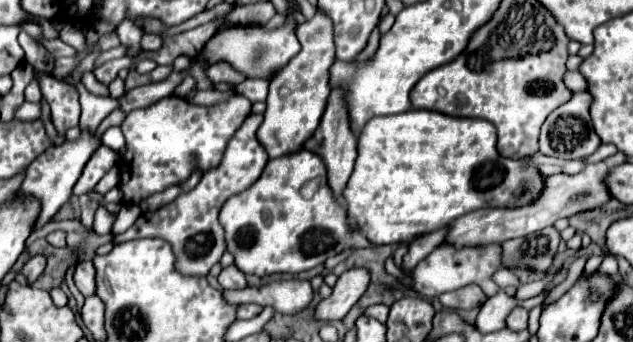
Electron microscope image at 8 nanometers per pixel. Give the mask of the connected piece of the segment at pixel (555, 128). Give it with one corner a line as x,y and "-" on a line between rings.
574,92
572,100
556,108
544,122
542,132
540,132
540,152
544,156
554,156
562,160
576,160
590,156
598,150
602,140
598,140
598,134
594,132
594,124
590,118
590,102
592,94
590,92

